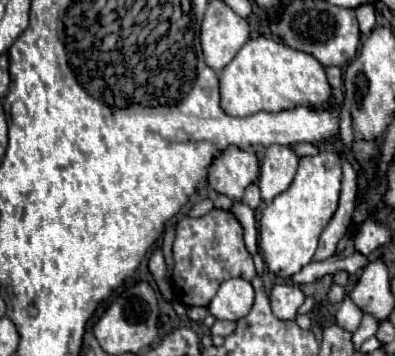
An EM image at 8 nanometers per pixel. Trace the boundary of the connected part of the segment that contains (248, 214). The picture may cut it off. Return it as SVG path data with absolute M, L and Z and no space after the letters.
M234 202L234 206L230 208L230 212L238 218L238 222L244 228L244 240L246 240L246 248L254 254L258 250L256 246L256 220L254 220L254 210L242 202Z

